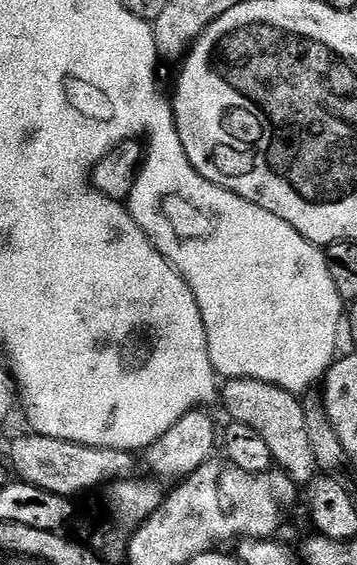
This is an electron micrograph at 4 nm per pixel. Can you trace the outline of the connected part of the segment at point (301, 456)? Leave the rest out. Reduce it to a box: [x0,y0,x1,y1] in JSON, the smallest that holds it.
[221,379,317,487]

